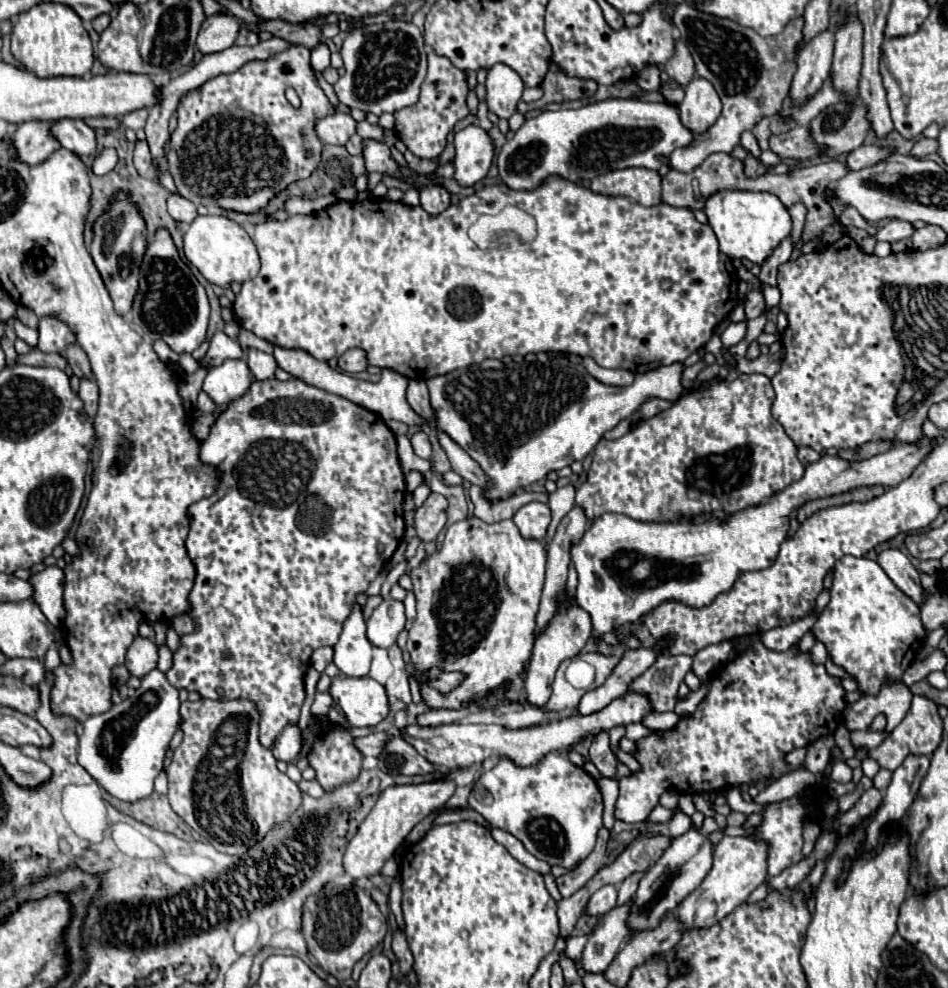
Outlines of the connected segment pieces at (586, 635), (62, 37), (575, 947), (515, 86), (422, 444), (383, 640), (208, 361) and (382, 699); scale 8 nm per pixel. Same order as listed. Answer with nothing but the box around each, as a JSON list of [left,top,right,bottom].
[[525,592,593,708],[11,2,93,78],[565,936,587,960],[485,64,525,118],[411,432,431,458],[367,598,405,648],[201,332,243,366],[329,676,389,726]]

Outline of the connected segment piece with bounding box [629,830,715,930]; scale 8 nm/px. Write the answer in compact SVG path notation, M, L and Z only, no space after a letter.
M693 830L675 838L665 850L665 854L657 860L657 864L649 868L639 882L639 888L635 894L635 906L629 914L631 930L655 928L669 910L675 910L683 902L683 898L691 894L703 882L705 874L711 870L713 848L715 846L709 842L707 836L701 836L699 832L693 832Z

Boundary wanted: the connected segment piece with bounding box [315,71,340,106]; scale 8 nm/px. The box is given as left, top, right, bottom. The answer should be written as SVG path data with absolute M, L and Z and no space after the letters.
M315 71L315 77L317 80L317 83L319 84L319 86L322 88L322 90L324 91L325 95L327 96L327 98L329 99L329 101L331 102L331 104L333 106L338 106L339 105L339 100L333 90L333 85L329 84L324 78L322 73Z

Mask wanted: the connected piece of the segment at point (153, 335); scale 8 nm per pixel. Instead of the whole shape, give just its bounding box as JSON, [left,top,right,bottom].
[133,228,209,354]

